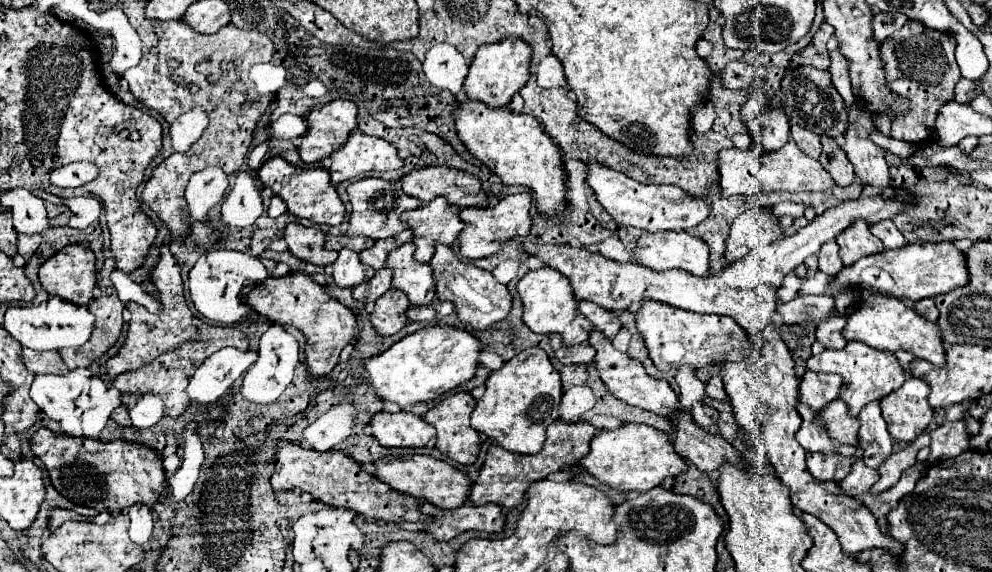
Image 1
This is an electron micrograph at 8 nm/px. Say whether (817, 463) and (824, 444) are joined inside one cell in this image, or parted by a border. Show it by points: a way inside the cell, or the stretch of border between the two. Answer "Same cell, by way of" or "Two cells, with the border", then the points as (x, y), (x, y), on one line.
Two cells, with the border (806, 453), (814, 452), (824, 454), (825, 456), (846, 456), (847, 458), (852, 458), (854, 460)

